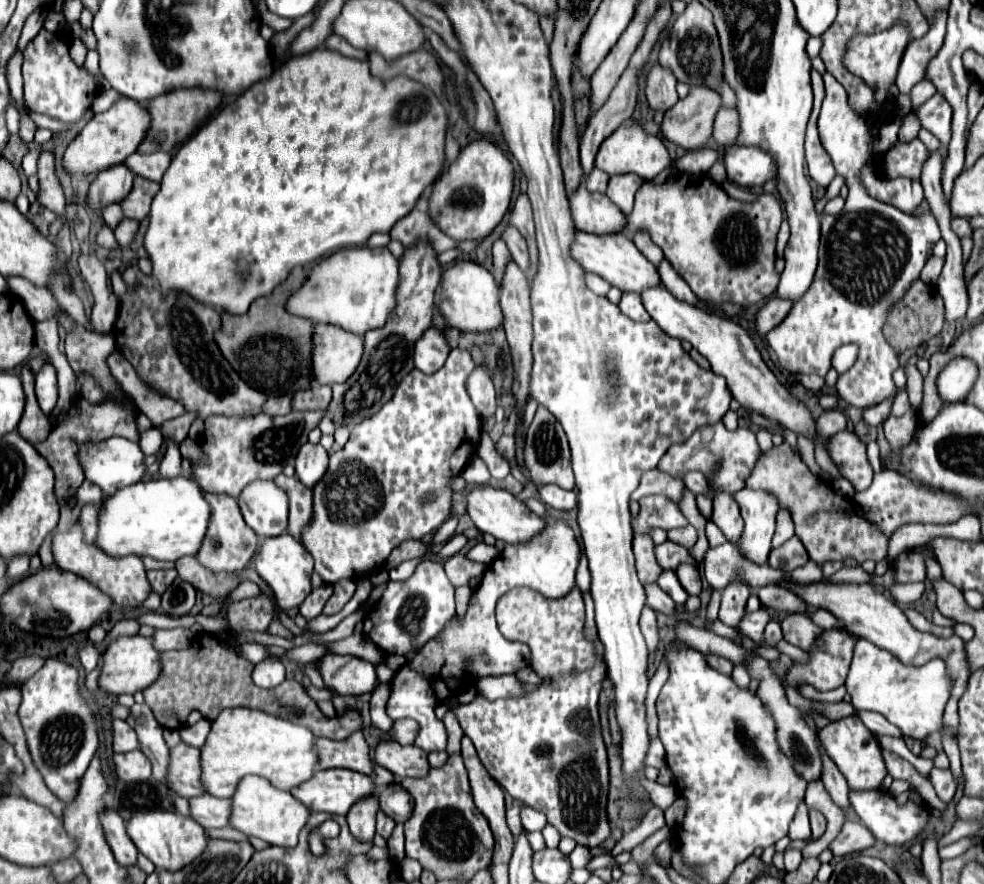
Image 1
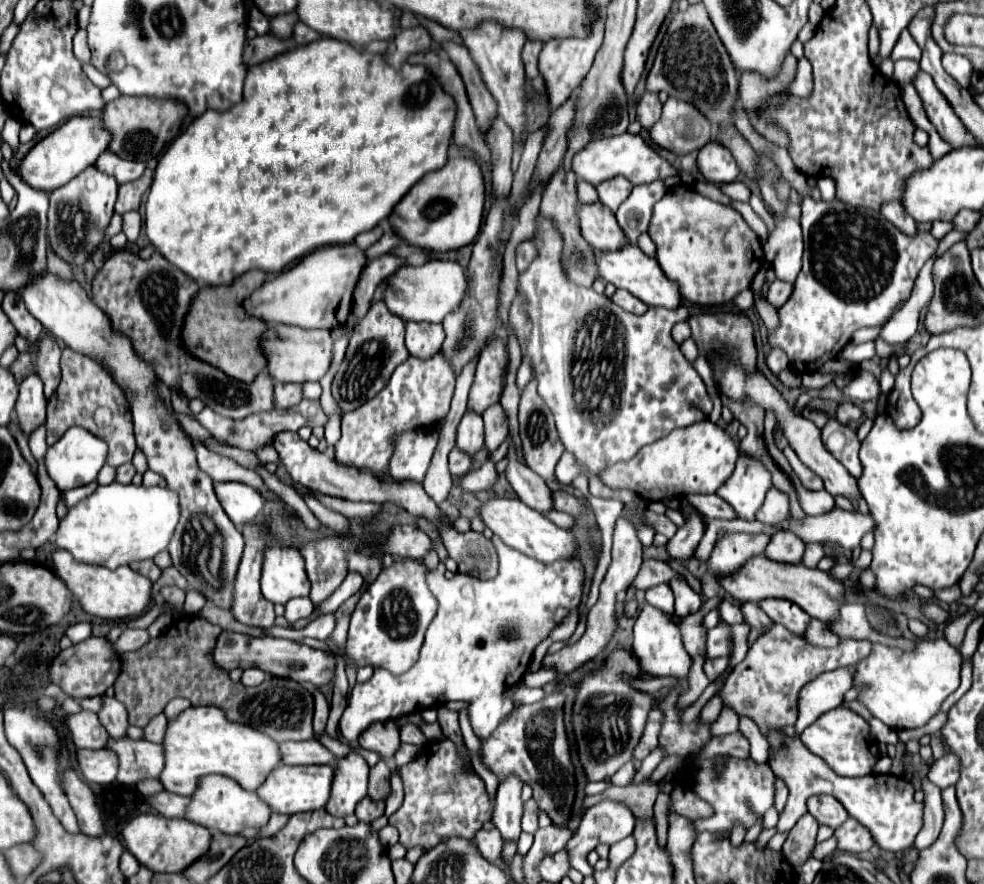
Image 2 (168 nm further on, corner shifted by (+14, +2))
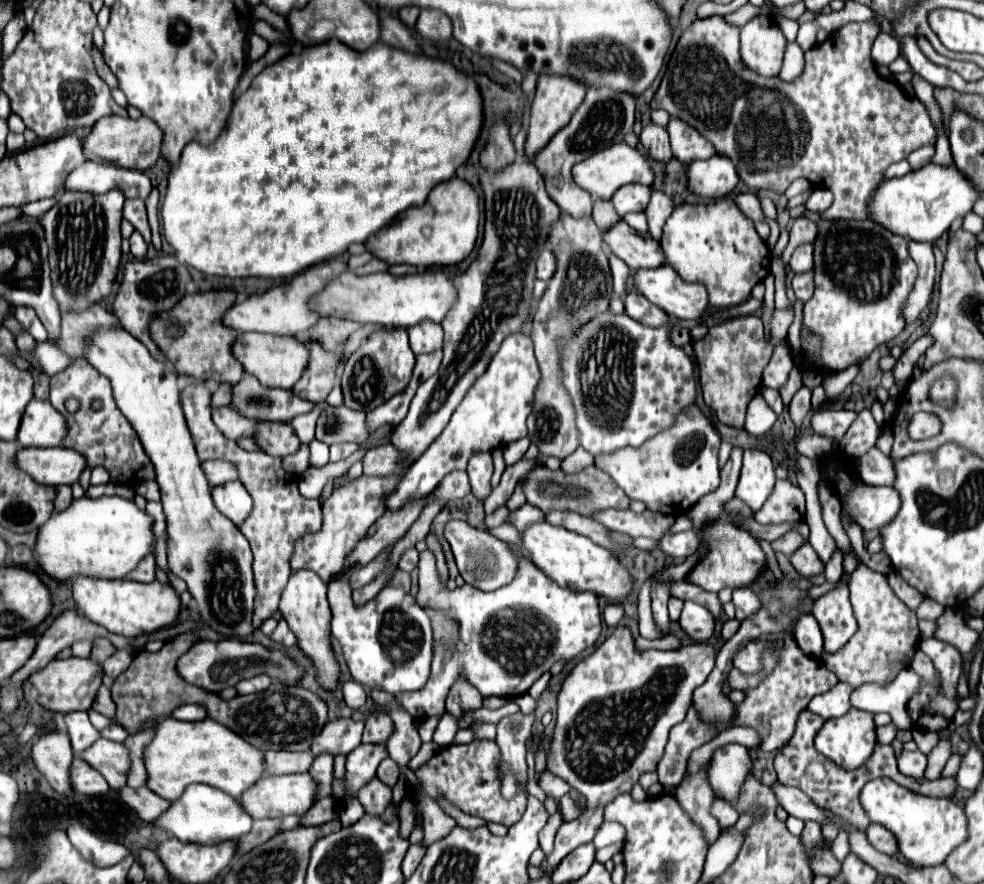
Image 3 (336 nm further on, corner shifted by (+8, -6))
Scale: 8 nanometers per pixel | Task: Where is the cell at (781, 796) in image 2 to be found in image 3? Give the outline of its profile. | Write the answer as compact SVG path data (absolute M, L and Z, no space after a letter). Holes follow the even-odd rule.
M803 710L799 714L799 720L797 720L797 728L795 728L795 734L793 738L789 740L789 744L775 756L775 770L777 770L777 780L779 784L783 786L795 786L799 788L801 792L805 792L811 800L815 800L817 804L821 804L821 808L829 808L833 810L835 814L843 816L845 820L849 820L853 826L857 826L859 830L865 830L871 822L869 818L865 816L861 804L859 804L859 792L863 788L865 782L869 780L875 780L875 778L891 778L895 780L897 784L901 786L907 786L907 788L913 788L913 792L919 792L919 794L925 794L925 796L941 796L941 798L947 798L955 792L957 788L957 782L955 778L937 778L937 780L915 780L915 778L907 778L903 776L899 770L897 770L897 760L895 760L895 754L893 754L893 748L891 746L885 746L885 744L877 744L875 746L875 752L873 756L863 764L863 768L857 768L857 770L843 770L839 768L837 764L833 764L831 760L827 760L825 756L821 756L815 748L813 748L813 738L817 734L817 730L823 726L823 718L809 712L809 710Z

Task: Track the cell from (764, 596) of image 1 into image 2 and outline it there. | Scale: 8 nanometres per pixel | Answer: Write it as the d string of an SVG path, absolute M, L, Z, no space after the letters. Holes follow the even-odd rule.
M769 598L759 602L761 608L767 612L767 616L777 622L783 624L785 628L789 628L789 632L803 636L811 618L807 616L807 612L803 612L797 604L789 602L789 600L777 600L777 598Z

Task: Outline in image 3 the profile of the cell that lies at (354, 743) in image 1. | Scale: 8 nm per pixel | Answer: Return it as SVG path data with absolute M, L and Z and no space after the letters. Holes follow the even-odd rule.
M265 752L265 774L297 774L307 772L315 756L311 752Z

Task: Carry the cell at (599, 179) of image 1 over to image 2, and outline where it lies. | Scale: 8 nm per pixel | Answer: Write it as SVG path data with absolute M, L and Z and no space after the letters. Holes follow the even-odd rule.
M581 180L577 184L577 190L579 190L579 202L581 204L593 204L593 202L597 202L597 190L589 182Z

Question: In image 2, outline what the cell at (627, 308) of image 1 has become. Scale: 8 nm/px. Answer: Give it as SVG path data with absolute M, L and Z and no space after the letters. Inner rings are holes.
M617 290L611 300L613 300L617 306L621 306L621 308L625 308L627 312L633 312L633 314L643 314L643 312L649 308L645 302L641 302L641 300L635 298L633 294L629 294L627 290Z

